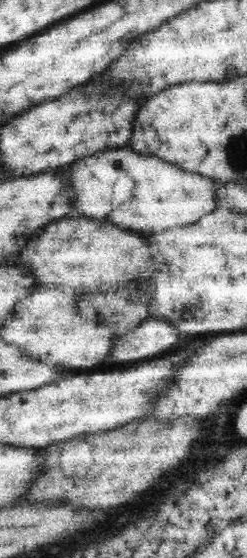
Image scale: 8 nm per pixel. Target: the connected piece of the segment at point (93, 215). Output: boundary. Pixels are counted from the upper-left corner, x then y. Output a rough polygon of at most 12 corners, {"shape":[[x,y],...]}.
{"shape":[[131,147],[64,168],[72,216],[148,236],[216,210],[216,182]]}

